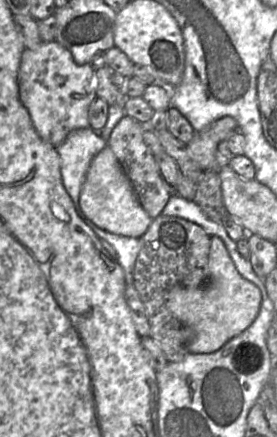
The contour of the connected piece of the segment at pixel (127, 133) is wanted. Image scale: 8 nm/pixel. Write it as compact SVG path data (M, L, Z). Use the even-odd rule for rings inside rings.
M125 115L112 130L107 140L107 147L113 151L131 181L141 206L154 219L162 215L165 205L175 190L162 178L156 158L144 142L143 132L144 126L141 123Z

